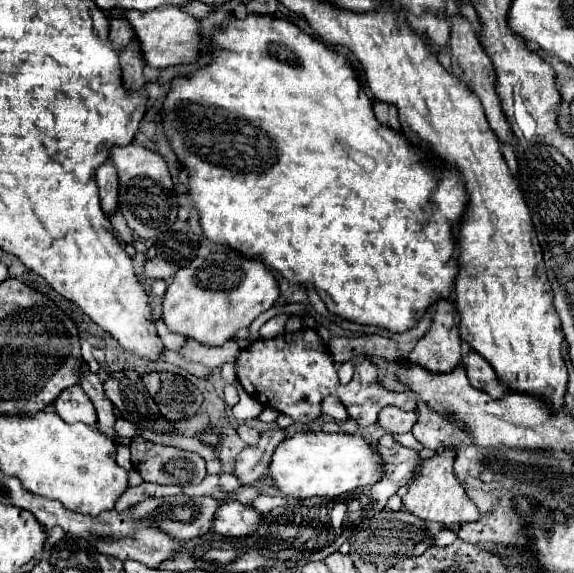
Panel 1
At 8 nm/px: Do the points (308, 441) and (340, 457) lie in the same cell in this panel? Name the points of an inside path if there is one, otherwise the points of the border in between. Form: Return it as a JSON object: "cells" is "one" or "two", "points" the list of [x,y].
{"cells":"one","points":[[323,450]]}

